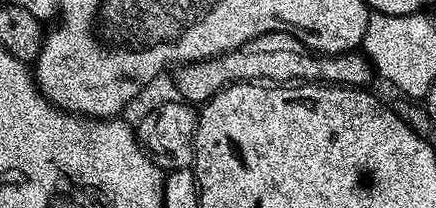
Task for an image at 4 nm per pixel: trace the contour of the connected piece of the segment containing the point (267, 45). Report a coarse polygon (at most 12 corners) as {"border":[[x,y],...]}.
{"border":[[287,31],[181,64],[179,96],[210,102],[233,83],[365,88],[361,50],[319,55]]}

